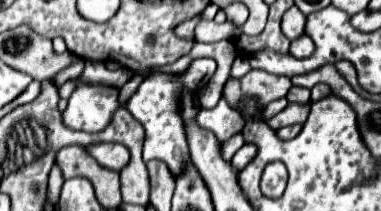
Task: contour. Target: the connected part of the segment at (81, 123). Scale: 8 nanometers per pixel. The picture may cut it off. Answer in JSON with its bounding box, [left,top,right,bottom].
[63,86,121,132]

